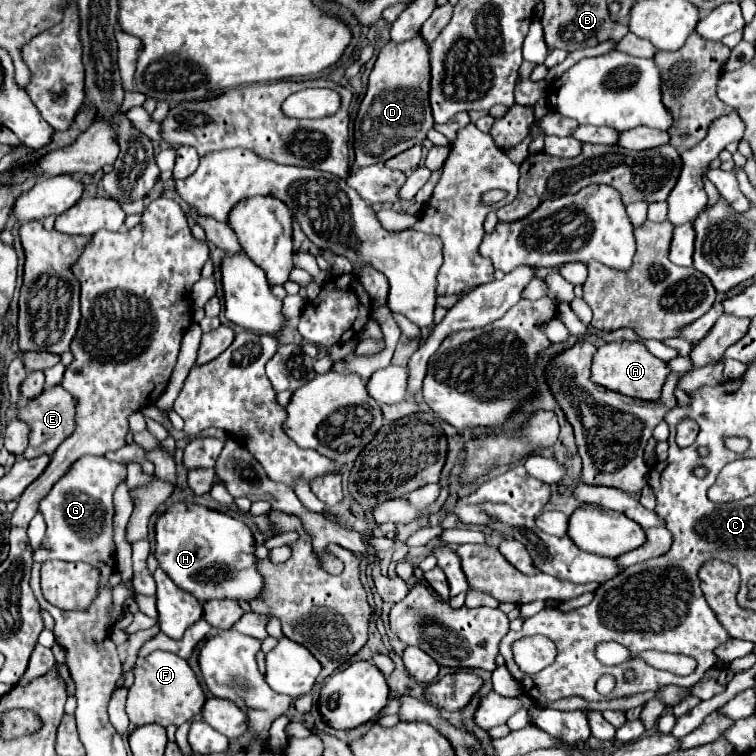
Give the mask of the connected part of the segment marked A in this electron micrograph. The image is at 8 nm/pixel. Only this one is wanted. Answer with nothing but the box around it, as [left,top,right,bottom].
[592,342,668,400]

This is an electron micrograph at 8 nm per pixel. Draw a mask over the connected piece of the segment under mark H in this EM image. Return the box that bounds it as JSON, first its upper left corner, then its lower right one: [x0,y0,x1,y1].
[156,502,264,604]

